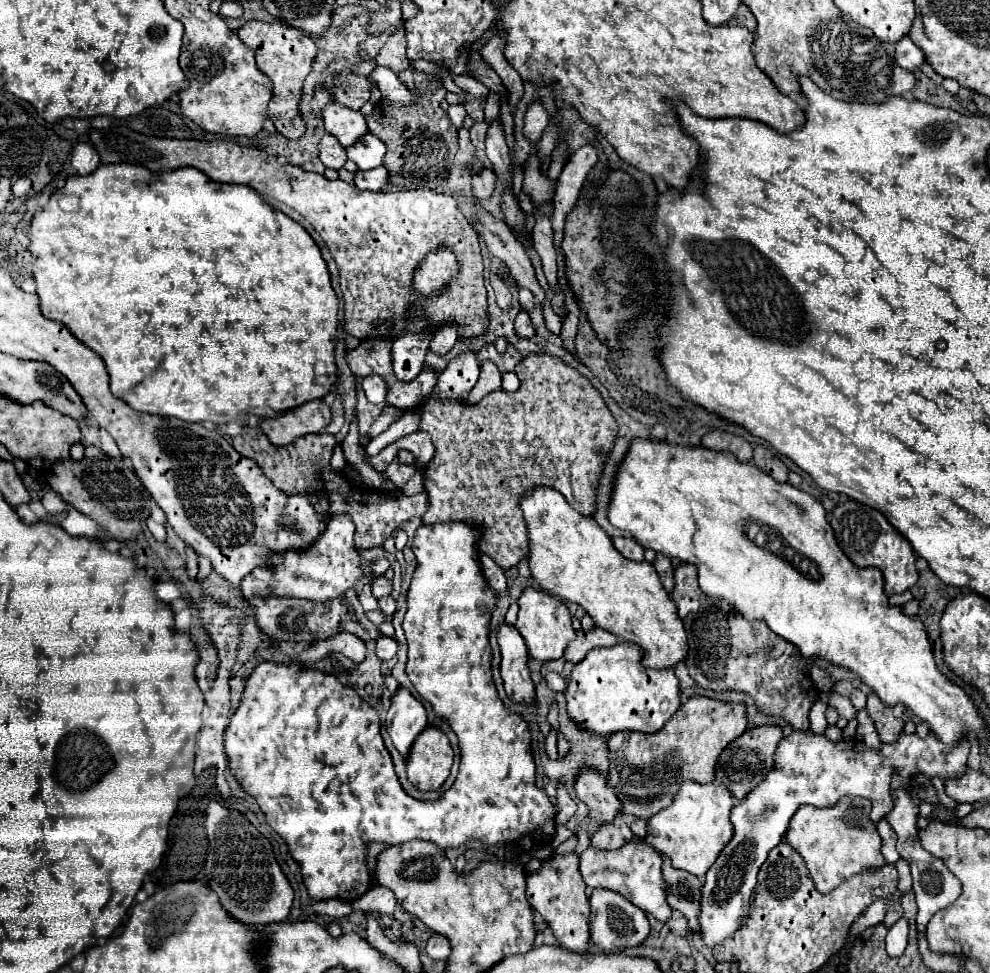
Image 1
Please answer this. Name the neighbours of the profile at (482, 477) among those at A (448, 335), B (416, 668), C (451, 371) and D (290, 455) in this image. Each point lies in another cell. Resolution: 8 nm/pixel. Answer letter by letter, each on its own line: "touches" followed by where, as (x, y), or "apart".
A: apart
B: touches (461, 522)
C: touches (446, 398)
D: touches (428, 504)

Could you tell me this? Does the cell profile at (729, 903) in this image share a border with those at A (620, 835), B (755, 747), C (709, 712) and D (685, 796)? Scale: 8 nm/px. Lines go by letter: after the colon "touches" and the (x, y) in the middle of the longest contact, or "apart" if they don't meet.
A: apart
B: touches (767, 773)
C: apart
D: touches (727, 843)

